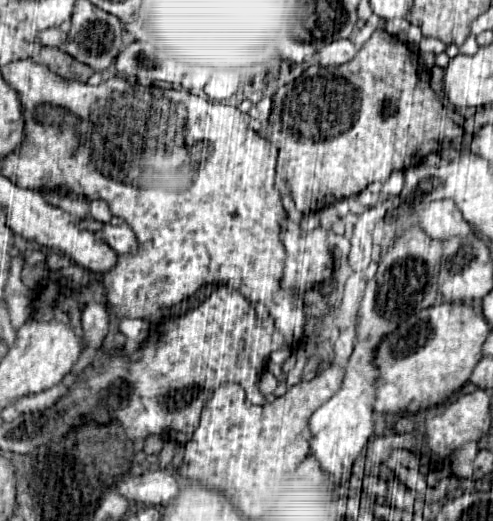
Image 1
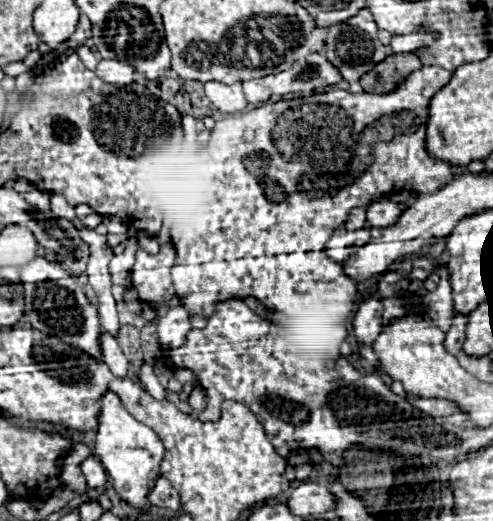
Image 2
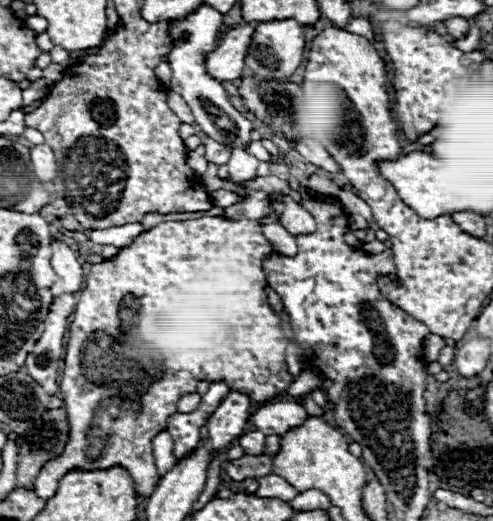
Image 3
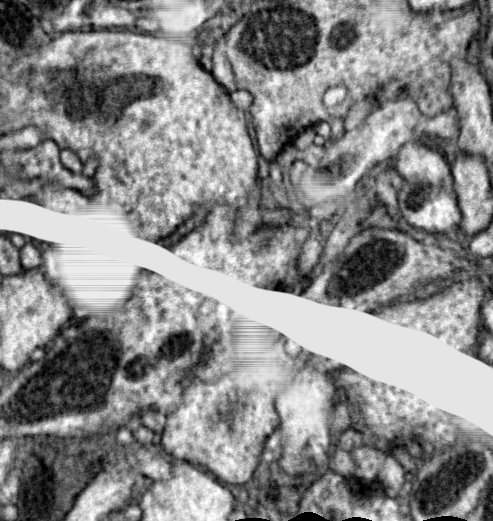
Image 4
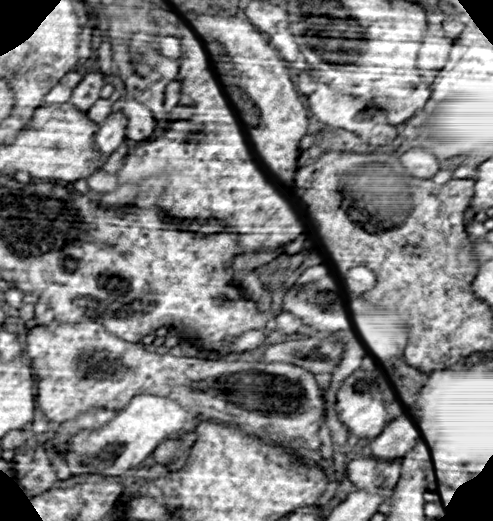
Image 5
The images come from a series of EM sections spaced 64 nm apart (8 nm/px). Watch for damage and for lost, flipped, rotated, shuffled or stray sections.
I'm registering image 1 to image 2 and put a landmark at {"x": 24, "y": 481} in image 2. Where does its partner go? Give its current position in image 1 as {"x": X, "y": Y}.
{"x": 443, "y": 458}

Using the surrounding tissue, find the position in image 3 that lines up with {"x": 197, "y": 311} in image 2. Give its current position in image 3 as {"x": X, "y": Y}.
{"x": 282, "y": 246}

